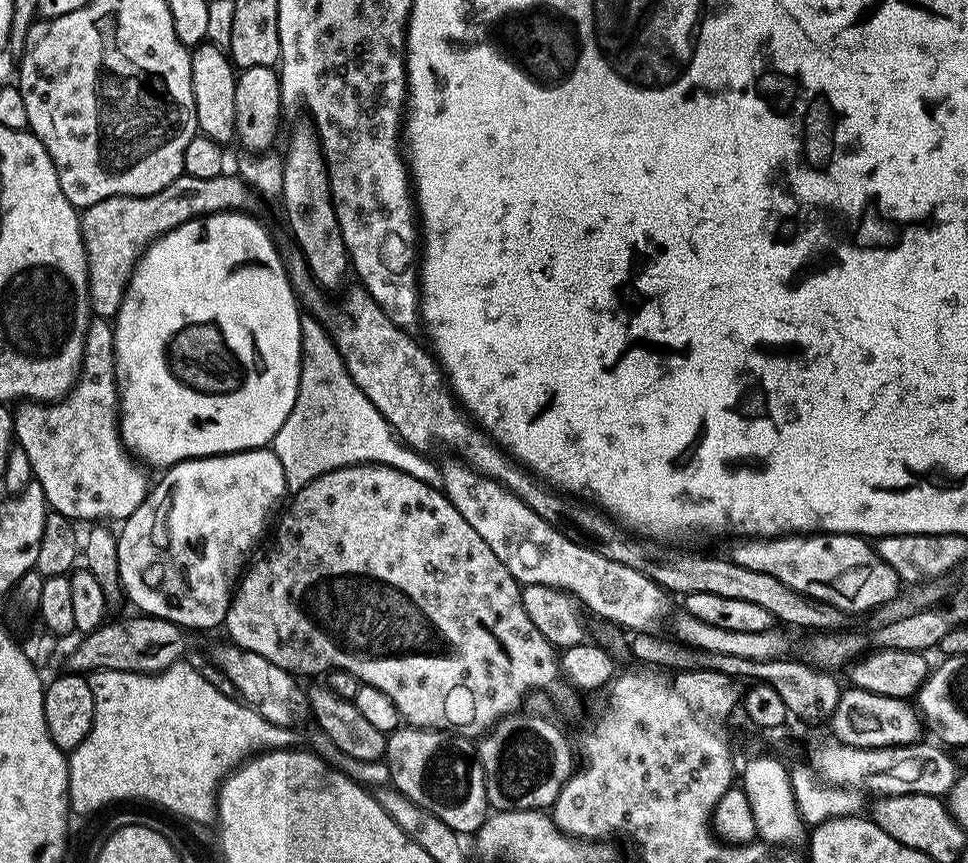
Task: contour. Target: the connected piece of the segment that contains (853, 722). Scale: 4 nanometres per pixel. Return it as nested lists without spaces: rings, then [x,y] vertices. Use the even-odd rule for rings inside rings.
[[[848,686],[838,698],[838,704],[830,717],[832,732],[841,745],[852,748],[896,748],[900,745],[917,743],[920,736],[921,713],[911,708],[907,699],[887,696],[884,692],[871,692],[868,688]],[[920,715],[920,716],[919,716]]]

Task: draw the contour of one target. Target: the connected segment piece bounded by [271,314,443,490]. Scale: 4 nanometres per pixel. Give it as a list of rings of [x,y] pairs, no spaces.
[[[307,314],[300,318],[300,381],[298,398],[290,418],[282,422],[282,430],[272,439],[271,447],[282,462],[289,489],[305,488],[314,478],[330,470],[345,468],[347,464],[379,463],[389,464],[403,472],[412,472],[432,488],[440,488],[443,474],[436,464],[420,460],[416,468],[412,466],[416,456],[396,442],[397,437],[384,416],[362,394],[354,378],[346,370],[338,346],[330,334],[313,316]]]

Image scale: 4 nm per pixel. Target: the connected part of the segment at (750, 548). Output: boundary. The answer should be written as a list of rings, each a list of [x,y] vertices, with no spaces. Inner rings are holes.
[[[794,534],[785,538],[770,538],[765,542],[744,542],[734,553],[736,563],[762,574],[770,574],[790,585],[800,595],[823,602],[828,606],[840,606],[843,600],[849,600],[856,608],[877,609],[890,602],[902,592],[897,565],[879,555],[867,539],[843,534]]]

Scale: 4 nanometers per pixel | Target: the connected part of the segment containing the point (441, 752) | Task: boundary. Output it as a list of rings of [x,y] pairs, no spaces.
[[[401,726],[388,736],[386,753],[386,765],[388,764],[389,770],[392,771],[391,783],[402,792],[409,794],[420,792],[419,803],[423,804],[425,808],[430,808],[438,819],[446,822],[446,826],[450,826],[458,834],[475,833],[490,812],[488,784],[484,781],[484,768],[476,761],[476,752],[468,740],[471,739],[460,734],[453,734],[448,730]]]

